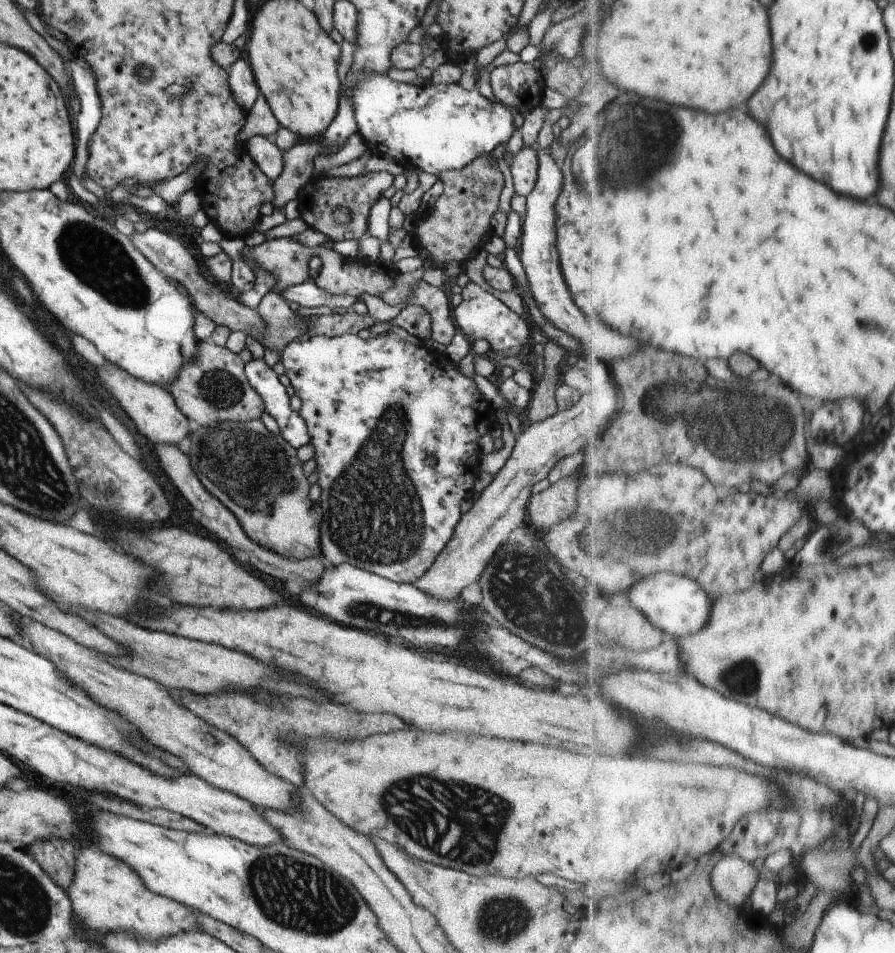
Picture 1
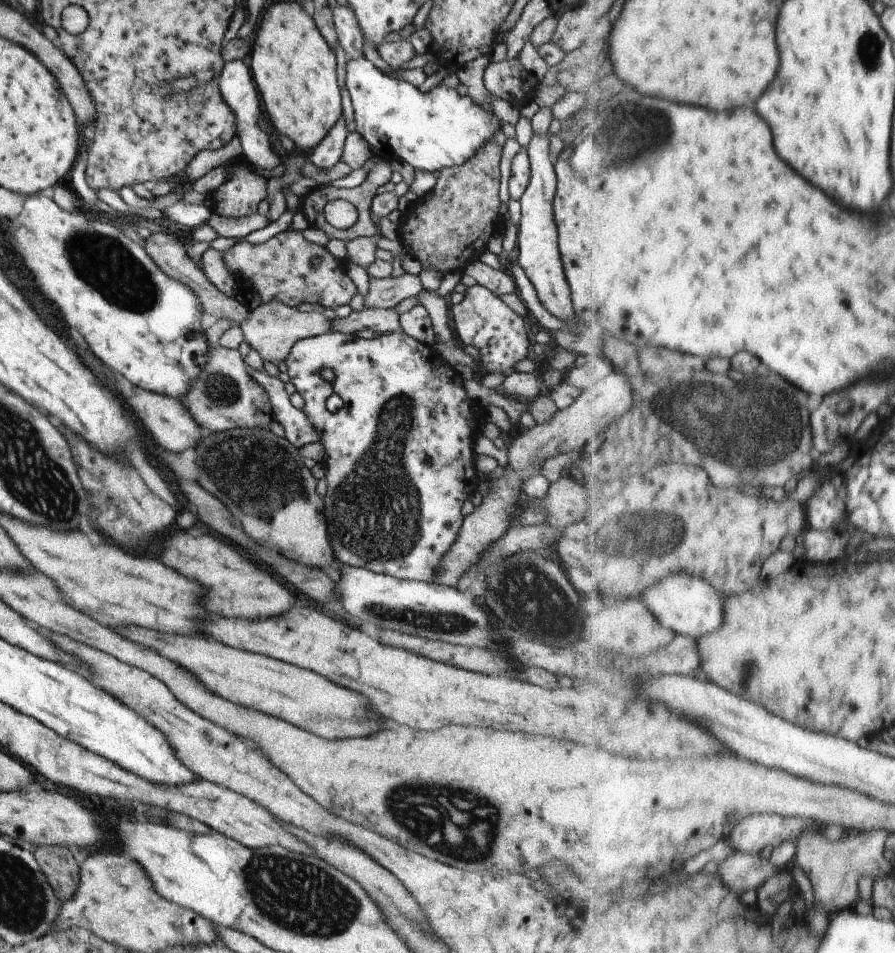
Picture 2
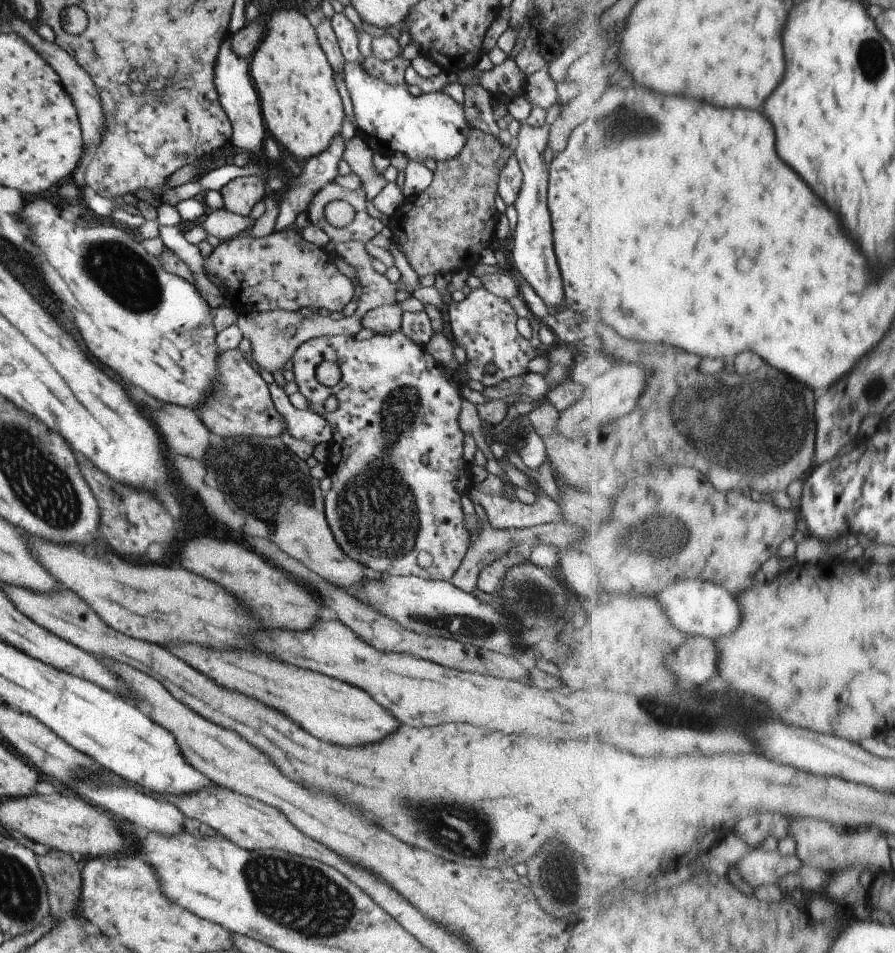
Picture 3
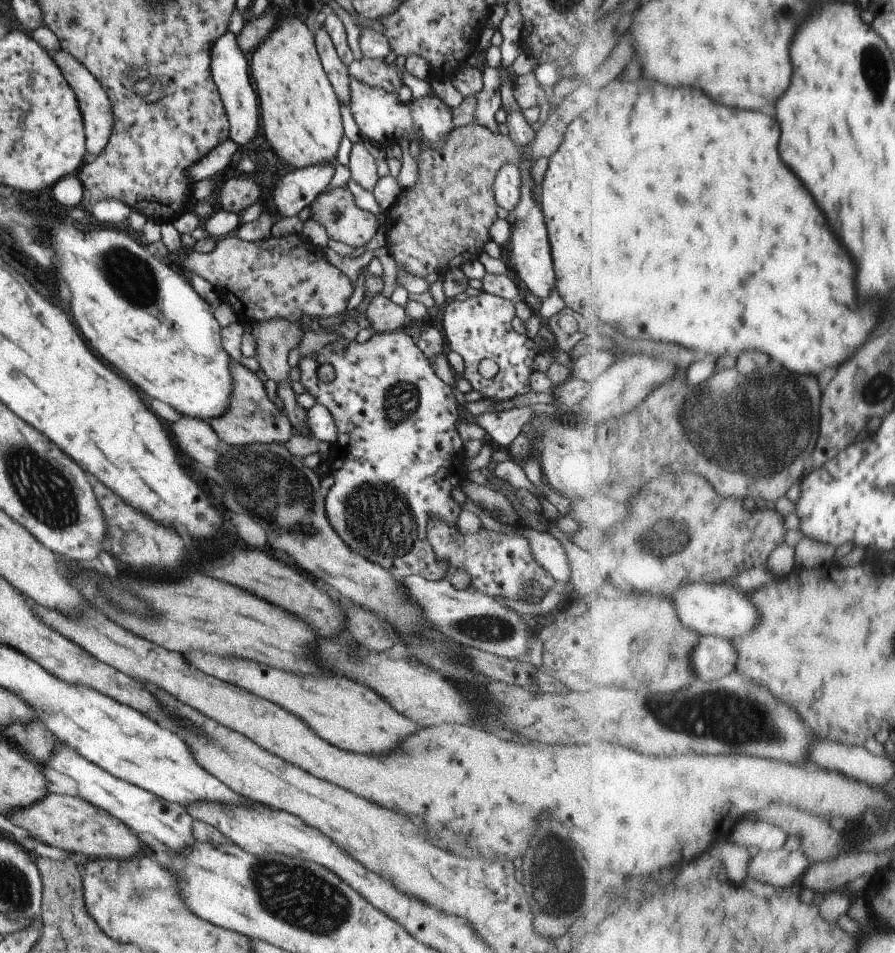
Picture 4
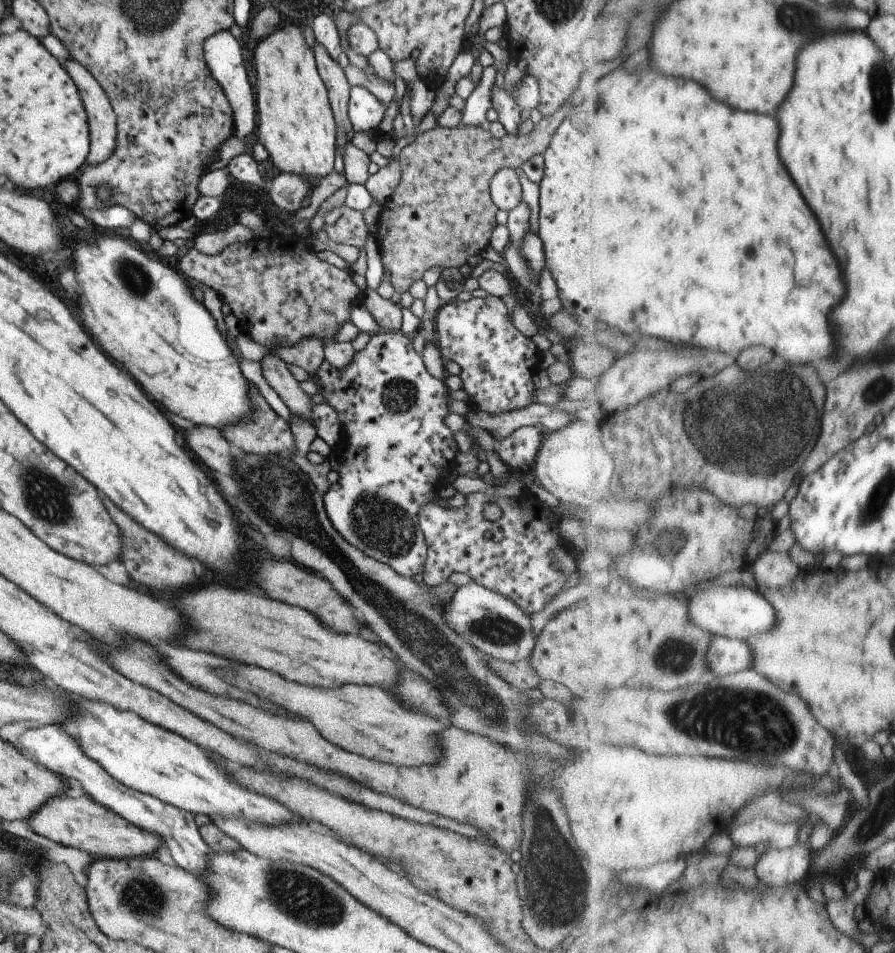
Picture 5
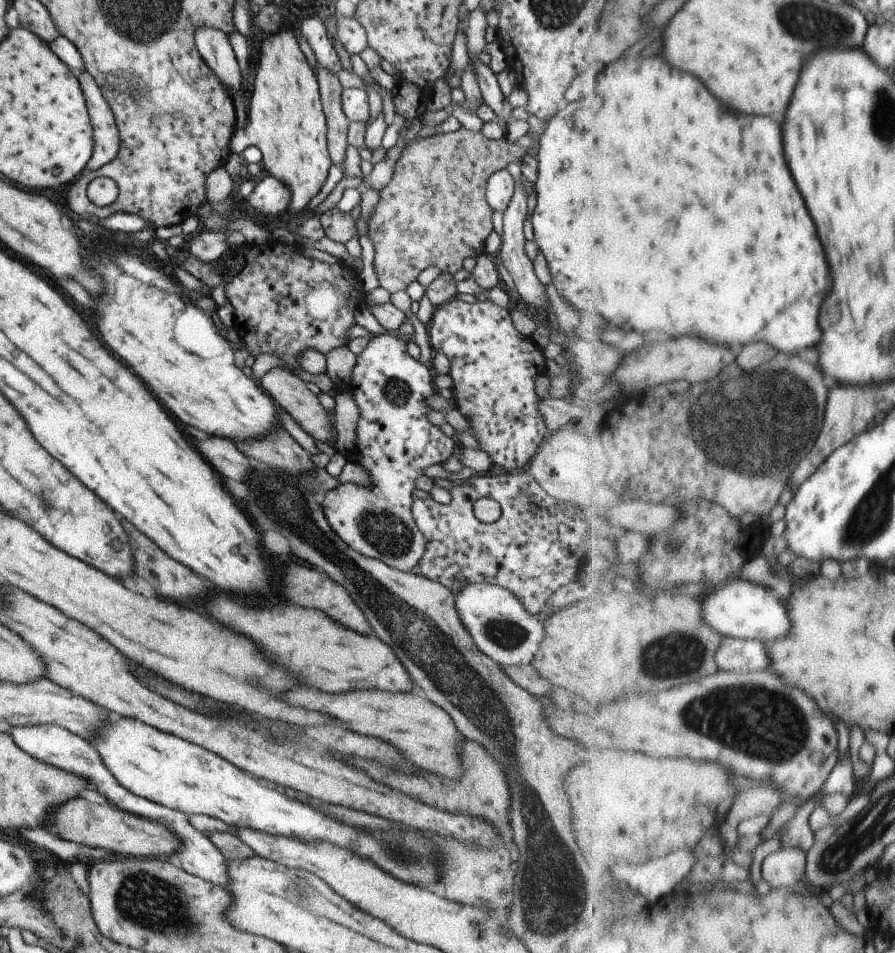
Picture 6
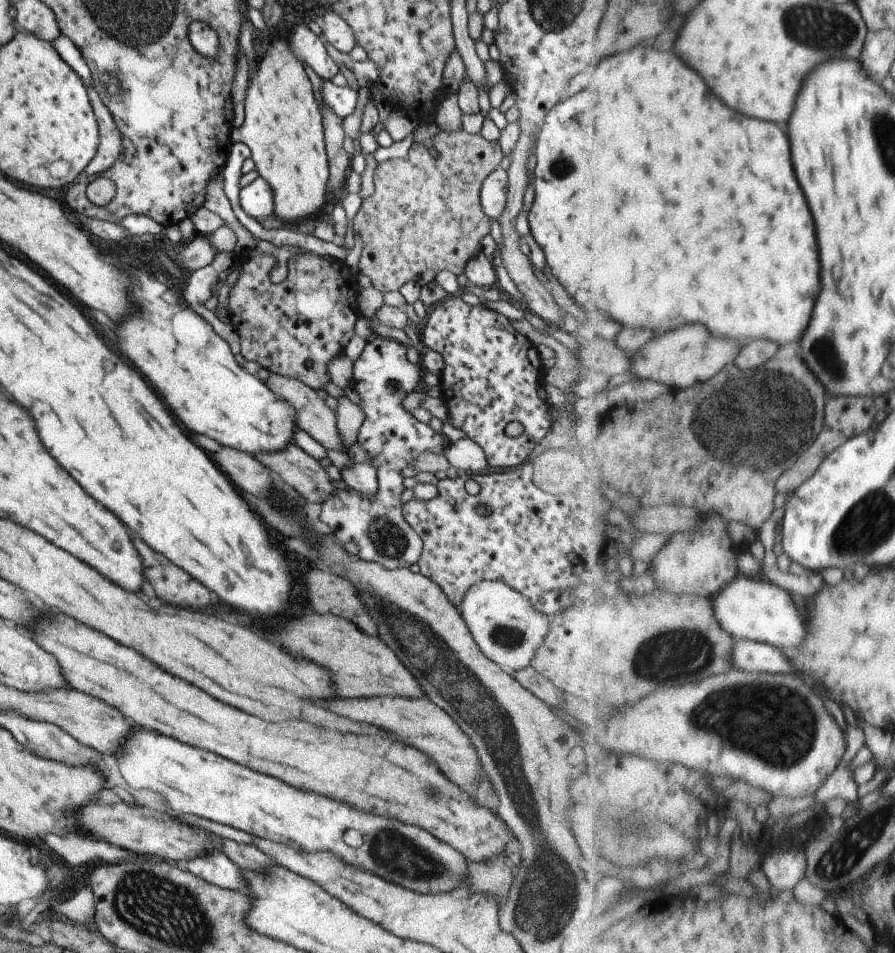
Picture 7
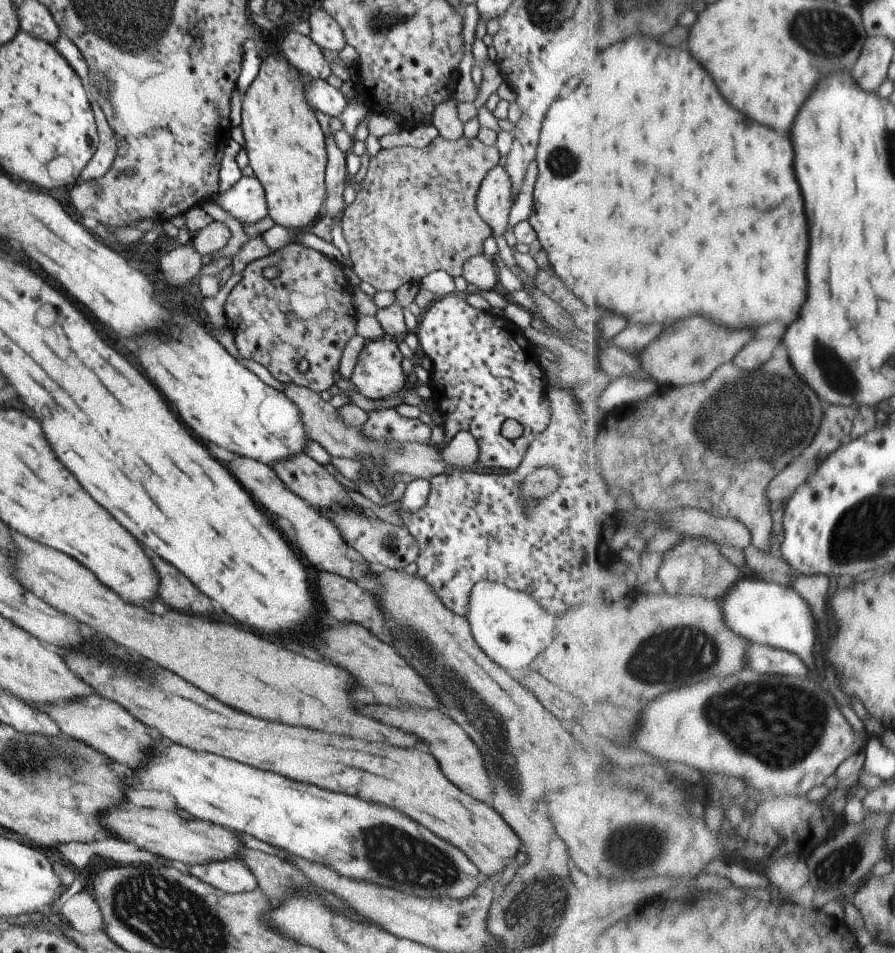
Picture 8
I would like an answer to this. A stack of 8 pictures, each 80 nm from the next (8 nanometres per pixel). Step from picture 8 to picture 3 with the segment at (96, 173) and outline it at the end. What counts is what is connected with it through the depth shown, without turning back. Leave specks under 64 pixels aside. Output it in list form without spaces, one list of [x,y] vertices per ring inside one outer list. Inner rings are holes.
[[[13,17],[8,22],[8,26],[10,26],[12,33],[16,33],[20,38],[23,38],[56,71],[56,74],[60,77],[60,82],[71,96],[76,107],[83,141],[89,147],[94,146],[96,148],[102,140],[104,113],[99,90],[95,82],[92,82],[91,76],[63,48],[60,48],[55,42],[51,43],[44,40],[24,19]]]

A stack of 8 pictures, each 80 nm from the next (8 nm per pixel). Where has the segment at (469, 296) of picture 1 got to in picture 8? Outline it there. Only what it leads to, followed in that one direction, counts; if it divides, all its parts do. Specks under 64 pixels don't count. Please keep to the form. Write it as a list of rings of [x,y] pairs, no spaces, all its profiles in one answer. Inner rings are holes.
[[[454,292],[434,300],[430,308],[423,310],[418,326],[414,331],[419,340],[418,351],[432,359],[431,398],[444,420],[446,446],[453,436],[460,431],[468,431],[479,446],[477,464],[484,468],[515,469],[524,458],[530,443],[548,428],[551,410],[547,399],[547,372],[539,364],[535,348],[527,340],[524,330],[518,328],[504,316],[472,307],[465,299],[465,294]],[[507,418],[514,418],[522,424],[522,436],[509,440],[500,433],[500,426]]]

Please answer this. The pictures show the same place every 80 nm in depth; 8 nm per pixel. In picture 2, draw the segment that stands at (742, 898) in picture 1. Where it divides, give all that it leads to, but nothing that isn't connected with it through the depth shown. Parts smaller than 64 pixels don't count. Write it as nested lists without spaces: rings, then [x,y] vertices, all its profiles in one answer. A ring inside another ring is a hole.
[[[736,852],[719,868],[725,884],[736,894],[758,890],[778,872],[780,869],[771,861],[771,858],[764,859],[760,855],[741,852]]]

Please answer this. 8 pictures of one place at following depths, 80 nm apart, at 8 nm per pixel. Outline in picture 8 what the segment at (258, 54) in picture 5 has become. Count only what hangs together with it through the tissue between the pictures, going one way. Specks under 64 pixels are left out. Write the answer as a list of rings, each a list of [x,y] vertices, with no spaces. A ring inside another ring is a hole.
[[[282,52],[261,60],[259,72],[242,98],[241,129],[245,138],[244,147],[255,177],[263,184],[270,218],[280,226],[293,230],[308,228],[318,213],[322,213],[327,186],[325,170],[327,150],[325,137],[316,119],[315,110],[305,97],[305,86],[301,72],[289,63]]]

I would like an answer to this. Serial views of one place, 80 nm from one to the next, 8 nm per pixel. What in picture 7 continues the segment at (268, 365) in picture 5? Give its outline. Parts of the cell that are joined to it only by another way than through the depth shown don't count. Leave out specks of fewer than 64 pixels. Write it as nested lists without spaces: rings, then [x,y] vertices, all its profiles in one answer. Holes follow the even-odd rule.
[[[270,373],[266,383],[266,386],[277,396],[278,399],[284,399],[295,412],[295,424],[300,427],[304,432],[307,432],[316,442],[322,444],[326,450],[342,450],[348,452],[348,449],[343,448],[341,436],[338,432],[336,425],[335,410],[330,409],[322,398],[318,397],[318,394],[313,388],[310,388],[307,384],[304,384],[301,380],[295,378],[279,375],[276,373]]]

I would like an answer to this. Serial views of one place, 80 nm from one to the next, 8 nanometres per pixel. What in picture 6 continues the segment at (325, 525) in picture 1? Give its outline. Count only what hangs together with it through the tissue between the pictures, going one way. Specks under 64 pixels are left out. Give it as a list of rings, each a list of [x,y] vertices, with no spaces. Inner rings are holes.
[[[397,333],[374,334],[363,352],[357,356],[350,382],[347,382],[348,394],[359,408],[353,456],[370,474],[372,482],[366,486],[354,482],[340,483],[325,494],[321,504],[332,530],[349,547],[365,557],[381,560],[405,573],[417,570],[425,551],[424,535],[416,526],[411,511],[412,503],[415,502],[412,492],[416,490],[416,480],[428,466],[446,462],[459,447],[455,438],[448,437],[438,425],[428,420],[428,412],[432,409],[427,401],[438,393],[434,384],[436,374],[409,353],[407,344],[408,341],[403,340]]]

